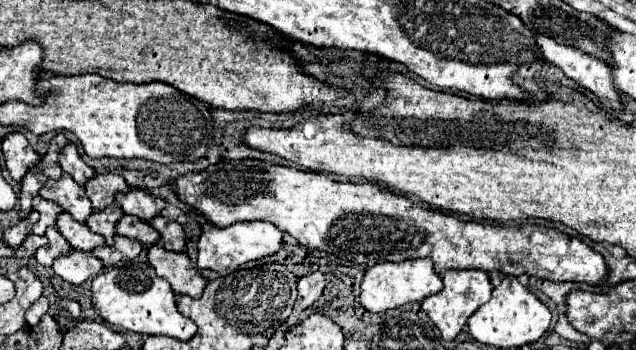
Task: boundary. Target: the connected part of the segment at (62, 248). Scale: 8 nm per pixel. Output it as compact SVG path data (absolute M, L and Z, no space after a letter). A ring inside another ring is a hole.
M47 228L45 236L49 238L49 252L51 252L53 258L63 256L63 254L67 254L67 252L71 250L71 246L69 246L67 240L57 232L57 228Z

